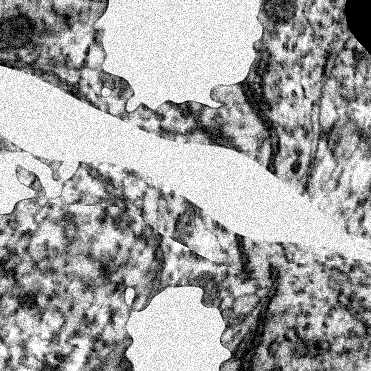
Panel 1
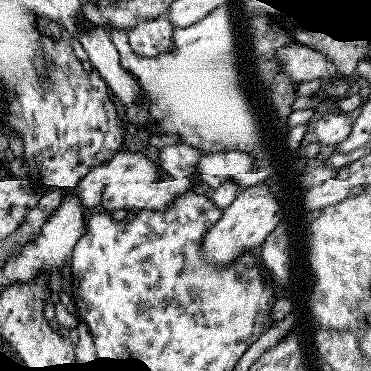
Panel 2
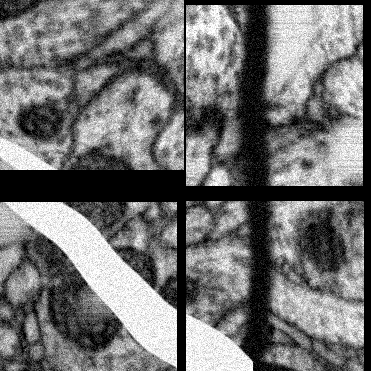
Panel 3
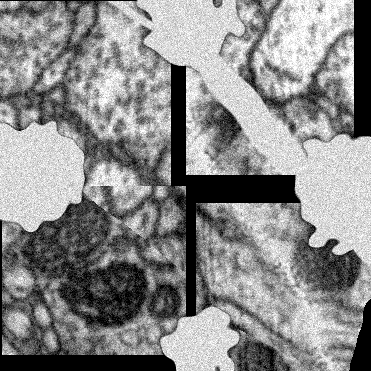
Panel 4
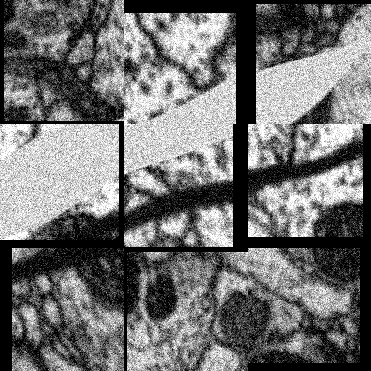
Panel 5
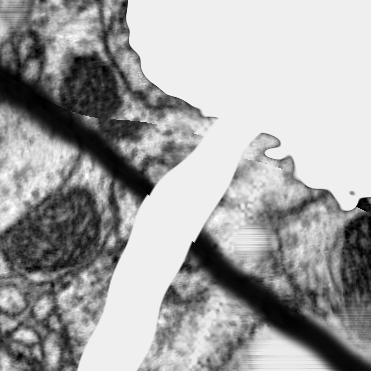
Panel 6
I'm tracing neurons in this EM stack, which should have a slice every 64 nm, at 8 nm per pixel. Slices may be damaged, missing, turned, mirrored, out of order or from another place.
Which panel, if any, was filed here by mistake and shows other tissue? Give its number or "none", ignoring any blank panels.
1

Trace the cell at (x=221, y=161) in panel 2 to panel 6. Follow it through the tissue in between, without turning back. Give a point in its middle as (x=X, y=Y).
(x=187, y=284)

